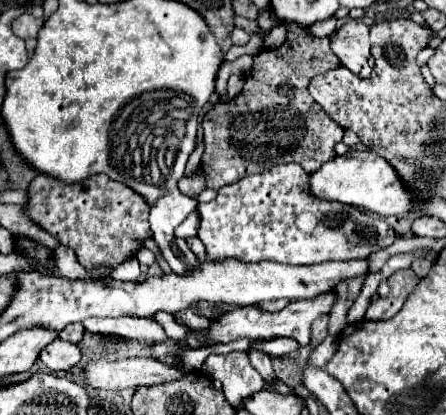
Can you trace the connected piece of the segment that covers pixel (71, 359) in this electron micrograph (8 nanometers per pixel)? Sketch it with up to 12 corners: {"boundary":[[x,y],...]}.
{"boundary":[[54,339],[40,353],[52,371],[80,363],[78,345]]}

